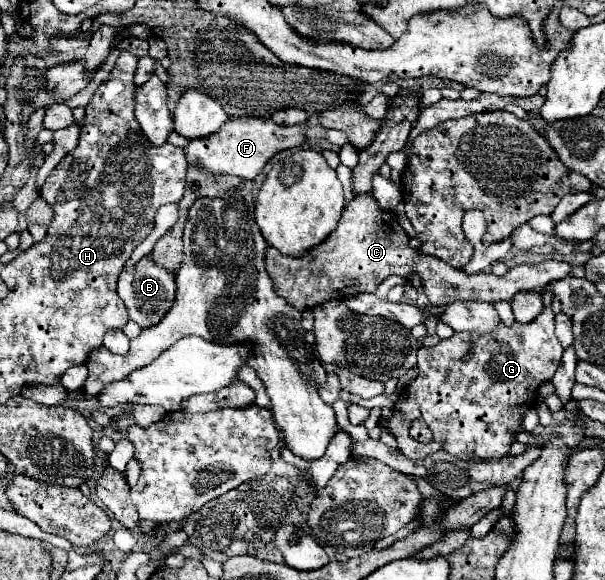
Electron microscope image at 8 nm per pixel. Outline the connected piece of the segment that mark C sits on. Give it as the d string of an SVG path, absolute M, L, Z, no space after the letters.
M371 193L355 195L355 199L345 205L333 235L329 235L323 245L315 247L311 255L305 255L303 259L291 259L269 247L265 263L267 273L273 279L275 293L287 299L287 303L297 307L299 311L311 309L331 299L343 301L351 295L375 293L377 285L389 275L419 275L429 301L435 305L447 305L454 301L511 301L515 293L523 289L541 291L547 283L563 279L563 275L567 277L571 271L569 263L549 259L537 265L515 265L503 277L497 277L493 273L467 275L463 269L455 269L441 259L421 255L419 249L413 249L409 245L409 235L397 223L395 213L381 209Z

